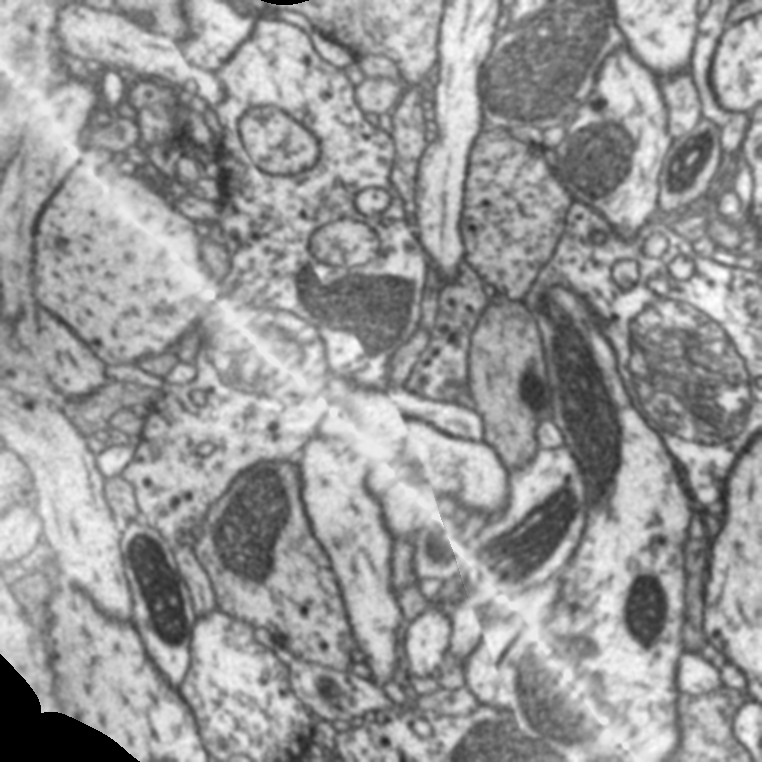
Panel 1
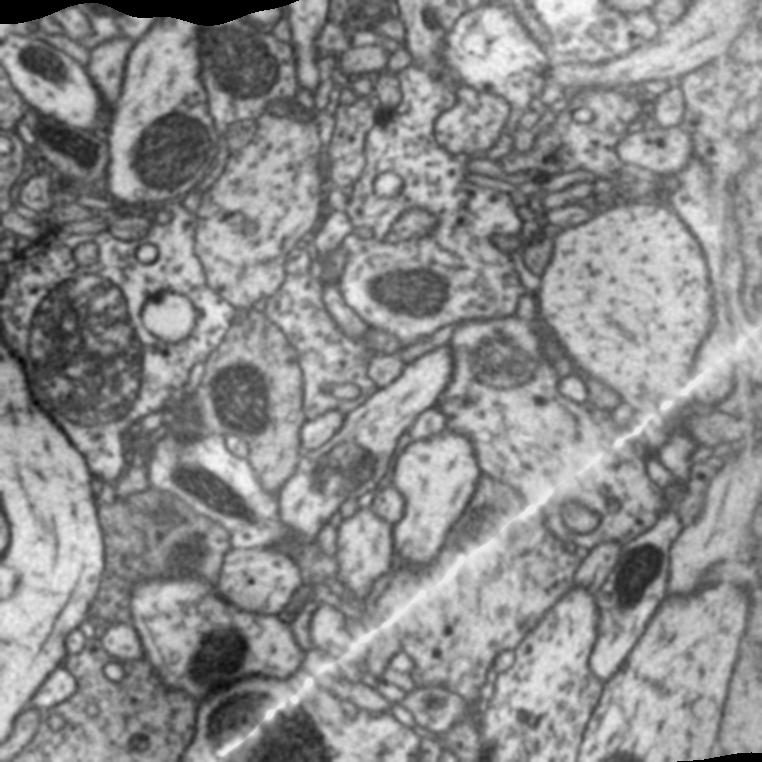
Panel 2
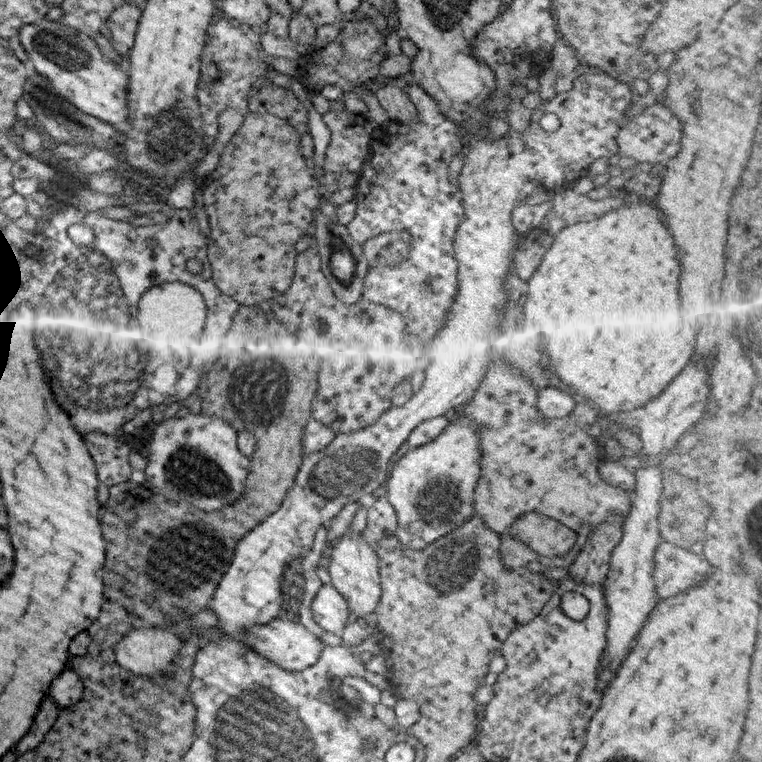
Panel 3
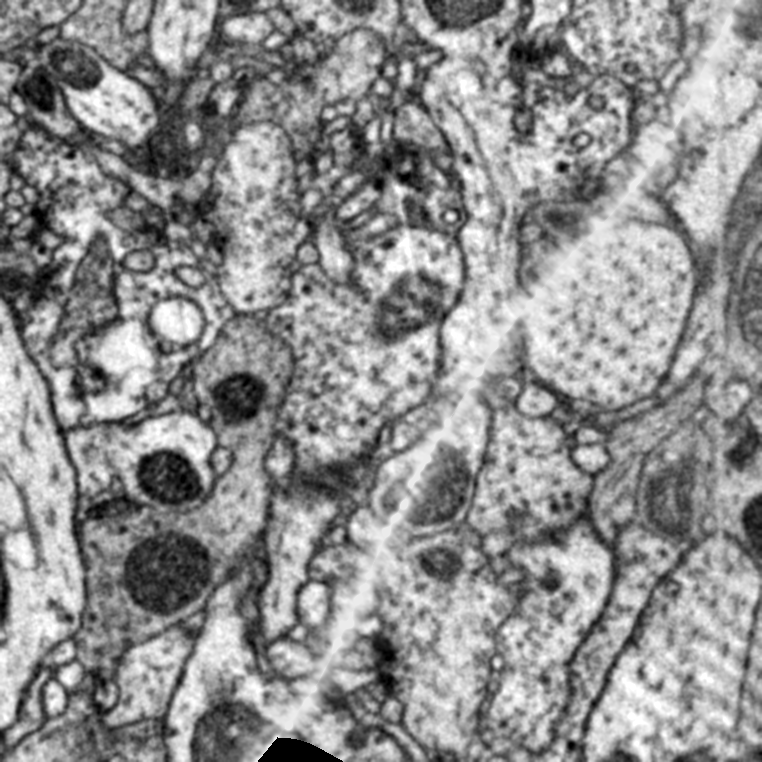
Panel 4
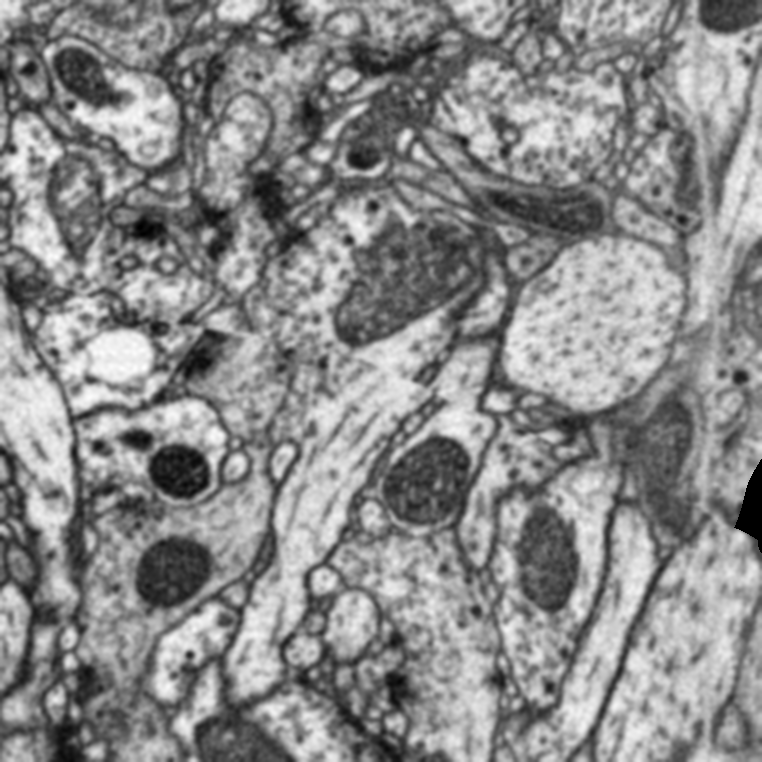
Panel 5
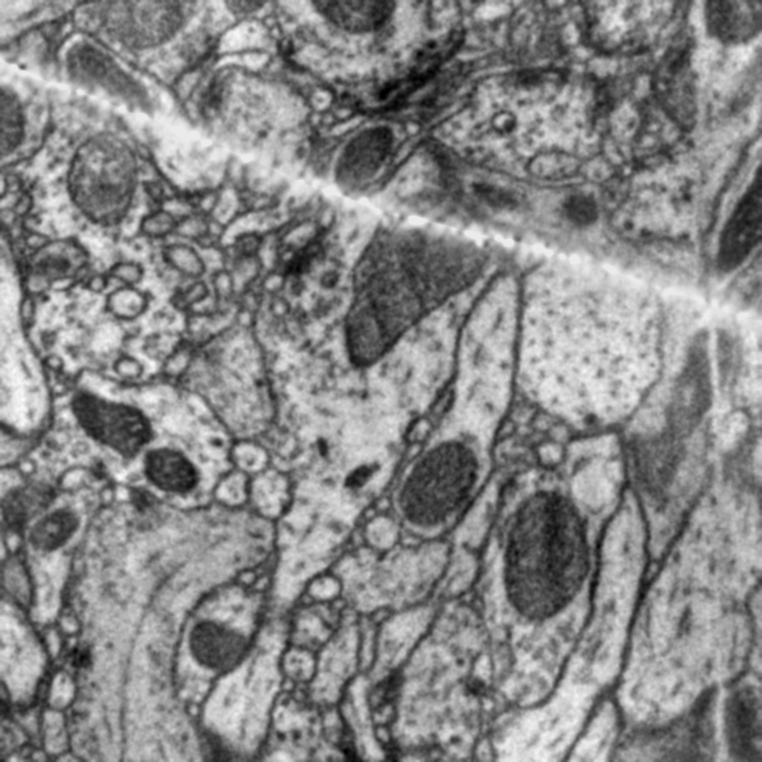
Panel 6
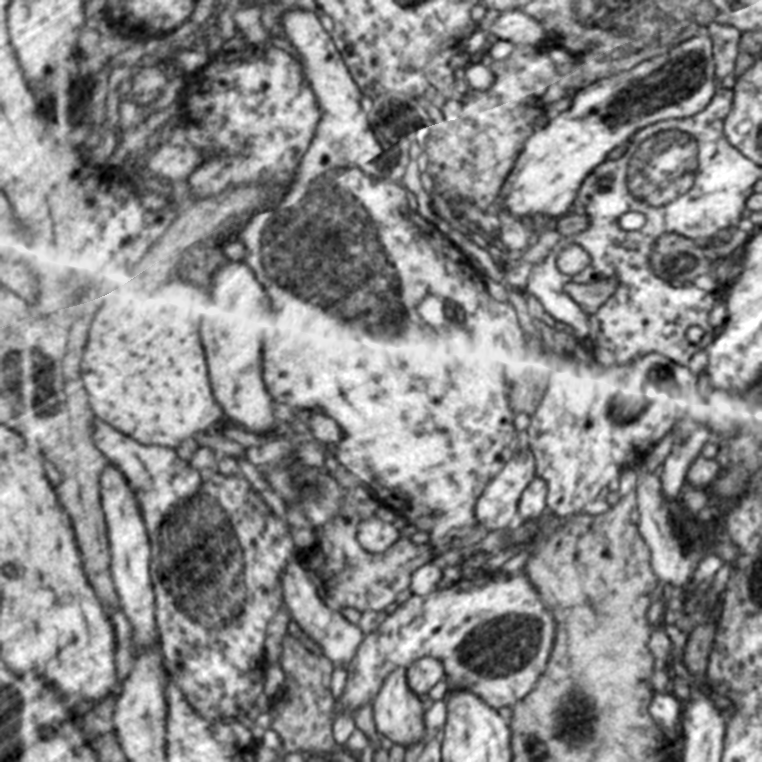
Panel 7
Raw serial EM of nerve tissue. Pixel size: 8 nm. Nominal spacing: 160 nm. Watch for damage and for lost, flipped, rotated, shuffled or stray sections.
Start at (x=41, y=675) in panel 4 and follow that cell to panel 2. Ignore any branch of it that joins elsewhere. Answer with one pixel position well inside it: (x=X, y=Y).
(x=26, y=724)

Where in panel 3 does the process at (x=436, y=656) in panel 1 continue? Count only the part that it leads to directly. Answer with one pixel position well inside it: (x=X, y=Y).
(x=328, y=610)

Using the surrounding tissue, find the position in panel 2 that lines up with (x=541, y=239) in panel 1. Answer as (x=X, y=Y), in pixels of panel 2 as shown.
(x=213, y=236)

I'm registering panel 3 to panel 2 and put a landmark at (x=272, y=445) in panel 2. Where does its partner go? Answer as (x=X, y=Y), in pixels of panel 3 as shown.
(x=286, y=435)

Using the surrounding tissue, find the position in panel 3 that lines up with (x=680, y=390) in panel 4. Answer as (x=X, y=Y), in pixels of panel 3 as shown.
(x=685, y=398)

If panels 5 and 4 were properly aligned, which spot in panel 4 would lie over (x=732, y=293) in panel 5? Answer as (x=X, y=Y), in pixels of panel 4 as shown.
(x=736, y=288)

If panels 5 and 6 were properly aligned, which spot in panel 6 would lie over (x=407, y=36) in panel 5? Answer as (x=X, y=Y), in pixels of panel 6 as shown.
(x=405, y=51)

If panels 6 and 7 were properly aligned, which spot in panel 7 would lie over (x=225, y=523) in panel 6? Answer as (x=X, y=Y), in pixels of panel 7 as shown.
(x=535, y=520)

